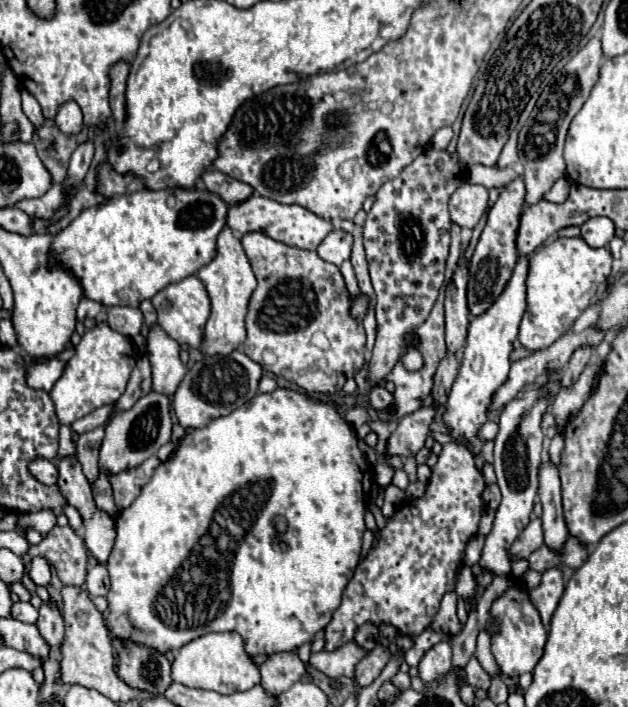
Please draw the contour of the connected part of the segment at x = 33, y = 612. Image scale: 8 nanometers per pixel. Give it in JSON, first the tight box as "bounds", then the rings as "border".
{"bounds":[11,601,39,624],"border":[[[19,601],[13,603],[11,616],[21,622],[34,624],[38,619],[39,613],[30,602]]]}

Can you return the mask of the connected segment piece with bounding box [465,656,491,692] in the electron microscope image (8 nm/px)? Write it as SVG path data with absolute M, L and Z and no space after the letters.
M472 656L465 668L468 683L474 687L488 691L491 685L490 676L484 671L477 658Z

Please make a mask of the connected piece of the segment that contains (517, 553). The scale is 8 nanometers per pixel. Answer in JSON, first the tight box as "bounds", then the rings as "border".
{"bounds":[512,518,544,558],"border":[[[534,518],[530,524],[524,528],[520,538],[512,546],[512,556],[514,558],[528,558],[534,550],[538,550],[544,544],[544,530],[542,530],[542,520]]]}

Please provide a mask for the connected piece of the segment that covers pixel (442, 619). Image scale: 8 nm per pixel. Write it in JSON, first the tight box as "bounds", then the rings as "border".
{"bounds":[430,591,463,635],"border":[[[455,591],[448,592],[443,596],[440,608],[430,627],[437,631],[449,631],[452,635],[457,635],[459,630],[463,629],[457,616],[457,594]]]}

